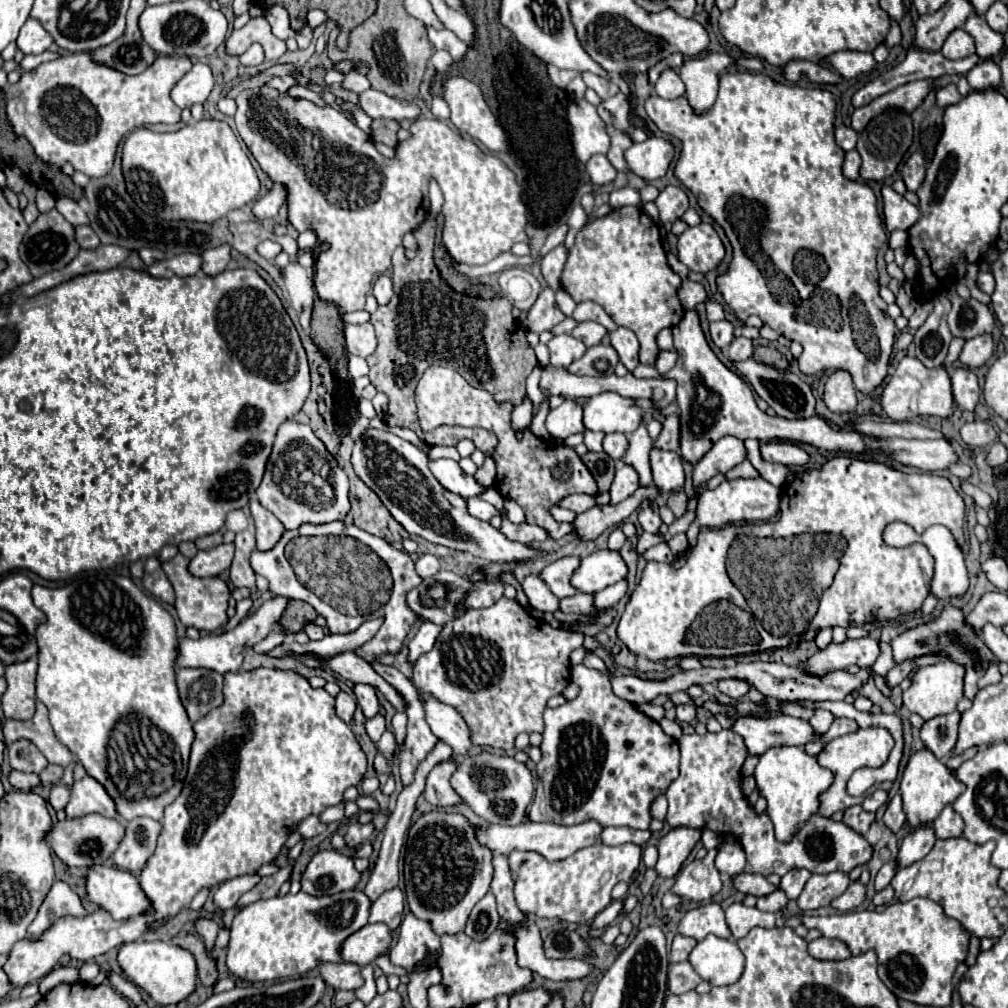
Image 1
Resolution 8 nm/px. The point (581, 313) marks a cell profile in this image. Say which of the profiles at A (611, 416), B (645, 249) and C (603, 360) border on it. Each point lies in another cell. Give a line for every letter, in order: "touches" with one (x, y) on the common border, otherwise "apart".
A: apart
B: touches (601, 307)
C: apart

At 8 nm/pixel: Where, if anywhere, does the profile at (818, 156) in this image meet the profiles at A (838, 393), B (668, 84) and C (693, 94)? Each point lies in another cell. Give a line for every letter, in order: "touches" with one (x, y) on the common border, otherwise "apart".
A: touches (849, 373)
B: touches (667, 98)
C: touches (712, 105)

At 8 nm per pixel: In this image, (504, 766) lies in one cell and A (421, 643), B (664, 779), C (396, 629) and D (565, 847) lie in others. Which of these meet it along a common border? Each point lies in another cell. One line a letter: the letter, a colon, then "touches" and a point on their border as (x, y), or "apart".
A: apart
B: touches (532, 797)
C: apart
D: touches (505, 825)

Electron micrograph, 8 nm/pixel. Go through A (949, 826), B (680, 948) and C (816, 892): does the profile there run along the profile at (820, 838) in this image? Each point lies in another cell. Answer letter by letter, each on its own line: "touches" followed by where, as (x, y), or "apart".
A: apart
B: apart
C: touches (830, 871)

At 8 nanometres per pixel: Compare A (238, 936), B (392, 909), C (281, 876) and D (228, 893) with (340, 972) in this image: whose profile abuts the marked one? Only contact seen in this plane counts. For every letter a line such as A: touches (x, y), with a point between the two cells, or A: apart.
A: touches (330, 962)
B: apart
C: apart
D: apart

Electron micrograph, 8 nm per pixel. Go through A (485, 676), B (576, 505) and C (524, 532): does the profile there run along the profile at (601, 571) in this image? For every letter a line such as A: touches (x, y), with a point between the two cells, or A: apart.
A: apart
B: apart
C: apart

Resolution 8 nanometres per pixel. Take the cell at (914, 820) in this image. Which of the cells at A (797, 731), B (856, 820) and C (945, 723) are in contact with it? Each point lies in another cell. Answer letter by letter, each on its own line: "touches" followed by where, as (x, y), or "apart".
A: apart
B: apart
C: touches (933, 754)

